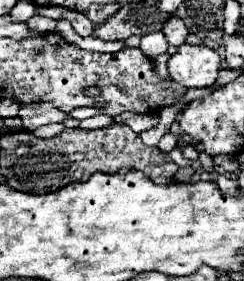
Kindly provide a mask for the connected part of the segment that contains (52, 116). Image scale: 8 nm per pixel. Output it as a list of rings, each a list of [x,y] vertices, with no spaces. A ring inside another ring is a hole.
[[[40,102],[36,106],[20,106],[18,116],[22,118],[22,124],[28,132],[34,132],[36,128],[44,126],[44,124],[52,124],[52,122],[62,122],[68,114],[60,112],[58,108],[54,108],[48,102]]]

